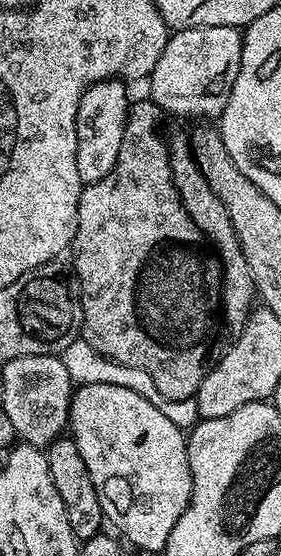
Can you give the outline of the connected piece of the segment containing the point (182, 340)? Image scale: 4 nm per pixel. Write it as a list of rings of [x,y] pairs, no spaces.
[[[149,98],[135,99],[130,105],[130,111],[126,117],[126,129],[124,138],[120,142],[120,154],[116,158],[116,166],[103,180],[97,180],[85,185],[80,194],[78,203],[78,225],[74,231],[72,253],[72,267],[78,278],[80,294],[82,295],[82,331],[81,339],[89,344],[97,355],[107,356],[126,368],[144,370],[156,382],[160,394],[167,398],[179,400],[189,396],[197,397],[200,390],[200,382],[209,374],[219,356],[242,332],[243,326],[250,319],[250,313],[256,304],[256,289],[254,279],[250,273],[248,262],[242,253],[242,247],[238,241],[236,230],[230,221],[228,210],[222,204],[222,200],[216,196],[210,183],[204,178],[204,174],[198,169],[198,163],[194,160],[191,141],[177,128],[175,121]]]

